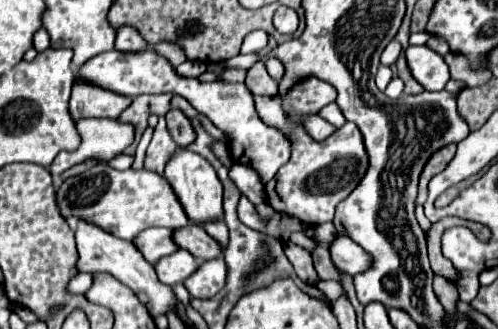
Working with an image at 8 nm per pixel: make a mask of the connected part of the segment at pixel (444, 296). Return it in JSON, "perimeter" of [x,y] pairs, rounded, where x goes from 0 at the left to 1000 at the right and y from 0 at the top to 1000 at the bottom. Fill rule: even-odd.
{"perimeter":[[[873,836],[869,842],[869,878],[873,878],[873,897],[882,903],[882,915],[886,915],[886,927],[894,933],[894,945],[918,945],[914,939],[914,921],[918,921],[918,909],[922,909],[922,897],[918,897],[918,866],[910,860],[910,854],[902,854],[902,848],[890,848],[890,836]]]}

